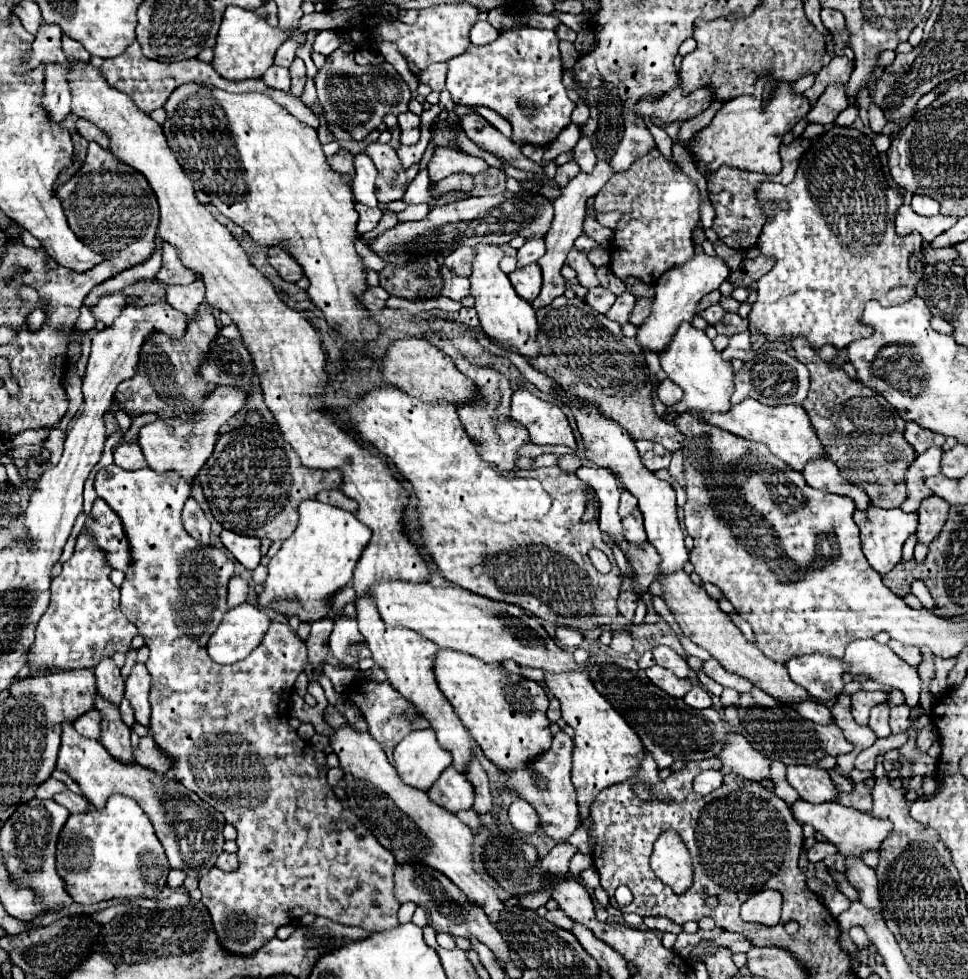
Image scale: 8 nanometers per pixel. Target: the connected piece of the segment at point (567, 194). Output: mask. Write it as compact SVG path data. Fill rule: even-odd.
M598 160L594 170L590 174L586 172L580 172L578 176L574 176L564 188L562 188L562 194L554 200L554 220L552 220L552 226L548 230L548 234L544 236L546 240L546 254L538 260L540 268L542 268L542 276L544 276L544 284L542 284L542 292L538 294L538 298L532 302L534 308L540 308L540 306L546 306L550 304L556 296L562 296L564 294L564 278L560 276L560 268L564 266L564 260L568 256L568 252L572 250L574 246L574 240L578 236L584 234L582 230L582 224L584 224L584 218L586 218L586 200L590 196L596 196L600 192L600 188L614 176L614 170L610 166L610 162L606 160Z

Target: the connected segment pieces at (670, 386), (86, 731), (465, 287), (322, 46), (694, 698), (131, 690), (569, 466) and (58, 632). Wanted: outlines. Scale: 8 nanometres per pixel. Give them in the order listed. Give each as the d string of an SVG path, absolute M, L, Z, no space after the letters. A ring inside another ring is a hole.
M662 380L660 382L660 386L658 386L658 398L666 404L666 406L672 406L672 404L676 404L676 402L680 402L682 400L682 396L684 396L684 392L682 392L682 388L680 386L676 386L672 380Z
M88 710L84 712L80 718L74 720L74 728L82 734L82 736L94 736L98 738L98 724L100 724L100 716L98 710Z
M442 268L442 276L444 276L442 296L448 296L452 300L462 300L462 298L466 298L470 294L470 282L468 282L468 278L454 276L454 272L450 272L448 268Z
M322 30L322 32L318 32L312 50L328 56L328 54L332 54L336 48L340 48L342 44L344 44L344 38L342 38L340 32L336 32L336 30Z
M694 686L694 688L684 696L684 702L690 704L692 708L708 708L708 706L712 706L710 692L706 692L706 690L700 688L700 686Z
M134 664L130 676L126 678L126 690L124 698L130 700L136 722L142 726L150 724L150 702L148 702L148 690L150 690L150 674L144 664Z
M564 454L564 456L560 458L558 466L560 466L562 470L566 470L566 472L576 472L576 470L582 466L582 460L580 460L578 456L574 456L574 454Z
M80 532L74 554L62 564L62 574L52 580L52 600L44 612L36 642L30 650L32 674L42 668L90 668L102 656L126 652L138 628L120 610L120 588L110 582L110 564L92 532Z

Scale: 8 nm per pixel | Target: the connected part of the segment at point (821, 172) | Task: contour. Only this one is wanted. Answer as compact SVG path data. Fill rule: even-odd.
M832 124L830 130L826 130L824 134L820 134L816 140L812 140L810 148L804 152L804 156L800 158L800 166L796 170L796 178L784 186L784 184L776 184L776 182L762 182L758 188L756 188L756 196L760 200L760 206L762 210L768 214L768 222L762 230L762 236L758 240L758 248L764 256L768 258L774 258L774 268L764 274L758 282L756 282L756 290L758 290L758 300L752 304L752 312L750 312L750 332L760 332L760 334L766 334L770 340L778 340L780 336L786 336L784 342L790 342L790 338L802 334L810 340L812 348L820 348L824 344L832 344L836 348L840 348L840 354L838 358L832 362L836 366L842 366L846 362L846 346L858 338L866 338L870 336L872 328L870 326L864 326L860 322L860 316L864 312L864 304L868 300L880 300L882 304L886 306L894 306L894 304L900 304L900 302L906 302L910 300L910 296L915 295L914 278L912 274L920 274L920 272L912 272L910 270L910 256L920 252L922 250L922 236L918 232L912 232L908 236L898 236L896 230L894 230L894 216L898 212L898 208L902 206L902 194L888 186L886 178L884 178L884 172L882 172L882 164L880 164L880 158L878 158L878 150L874 148L872 144L872 138L866 136L862 130L856 130L852 126L838 126L838 124ZM780 202L786 202L788 204L788 210L782 210L782 208L772 208L774 204L780 204Z

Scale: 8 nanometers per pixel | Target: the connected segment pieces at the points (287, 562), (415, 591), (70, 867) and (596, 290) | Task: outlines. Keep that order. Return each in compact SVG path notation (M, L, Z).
M302 500L298 516L300 520L294 534L282 542L276 556L268 562L268 578L264 592L258 596L258 604L284 616L296 614L300 620L312 622L324 618L328 598L338 588L352 582L352 572L366 550L372 532L348 510L318 500Z
M380 580L374 586L370 586L368 592L378 608L380 618L386 626L404 626L410 628L424 638L436 642L442 648L452 648L458 652L472 654L484 662L502 662L502 660L514 660L522 666L534 666L542 668L546 672L566 672L566 670L578 670L578 666L570 652L556 646L554 638L542 628L540 618L526 614L520 606L508 604L508 602L496 602L492 598L474 594L470 590L458 588L458 586L434 586L432 582L406 582L406 580Z
M114 794L108 804L100 810L92 808L82 814L74 814L64 824L58 838L58 872L66 878L66 888L74 902L78 904L96 904L112 898L156 898L158 892L166 886L166 878L170 872L168 858L160 840L156 838L148 816L142 808L130 800L128 796Z
M594 286L594 288L588 288L588 294L586 294L586 298L584 298L594 310L598 310L598 312L606 312L612 304L614 304L614 300L616 300L616 296L612 294L612 292L608 292L606 288L602 288L602 286Z

